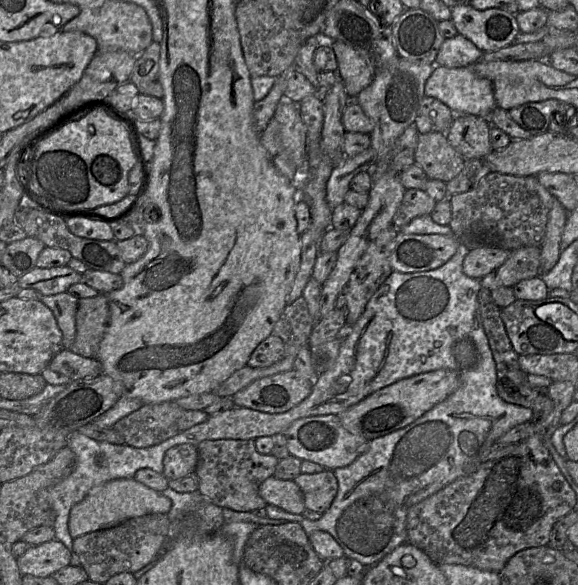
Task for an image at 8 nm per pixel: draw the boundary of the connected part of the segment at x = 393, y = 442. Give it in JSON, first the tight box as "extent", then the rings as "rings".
{"extent":[49,239,533,568],"rings":[[[460,239],[456,253],[437,269],[418,273],[392,271],[367,302],[359,319],[352,326],[346,327],[334,366],[319,375],[306,399],[284,413],[270,414],[234,407],[210,415],[205,422],[150,447],[134,447],[120,438],[118,443],[96,441],[77,431],[72,433],[68,446],[75,453],[76,466],[68,477],[49,490],[54,531],[58,531],[60,516],[62,523],[65,515],[93,488],[112,480],[133,478],[139,469],[149,468],[162,473],[165,453],[174,446],[191,444],[197,447],[205,440],[255,440],[263,436],[272,437],[284,433],[293,422],[301,418],[340,415],[372,393],[404,378],[439,369],[453,370],[459,375],[457,390],[410,425],[370,440],[367,450],[354,462],[333,470],[338,481],[338,491],[331,506],[319,520],[303,518],[300,523],[308,536],[314,531],[329,533],[342,547],[344,556],[359,561],[366,568],[379,562],[396,547],[407,542],[407,513],[412,506],[456,479],[475,472],[482,465],[480,458],[485,450],[497,443],[512,427],[528,422],[533,417],[531,409],[506,403],[497,393],[496,364],[484,332],[478,303],[480,280],[470,278],[463,272],[463,260],[470,248],[467,242]]]}

